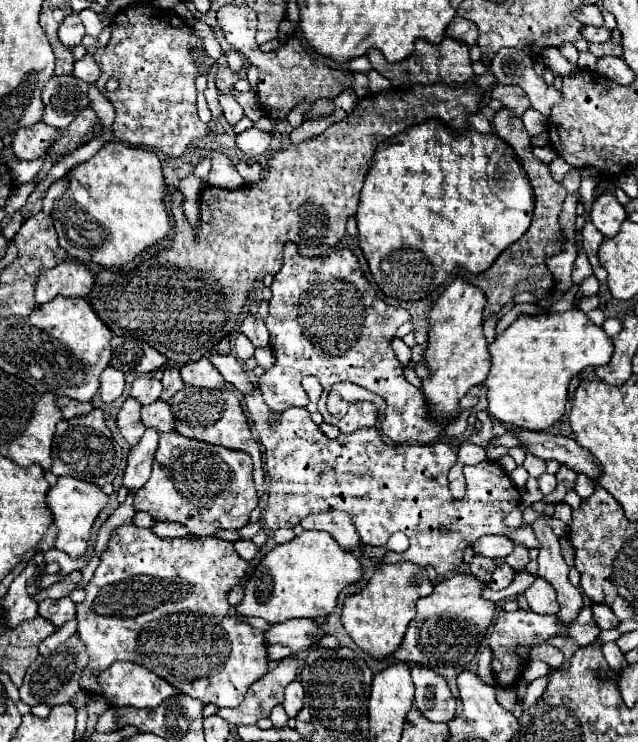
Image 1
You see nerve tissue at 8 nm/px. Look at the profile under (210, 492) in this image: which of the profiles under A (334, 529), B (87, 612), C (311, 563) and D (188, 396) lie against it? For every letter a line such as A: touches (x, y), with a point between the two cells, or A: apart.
A: apart
B: touches (202, 536)
C: apart
D: touches (216, 444)

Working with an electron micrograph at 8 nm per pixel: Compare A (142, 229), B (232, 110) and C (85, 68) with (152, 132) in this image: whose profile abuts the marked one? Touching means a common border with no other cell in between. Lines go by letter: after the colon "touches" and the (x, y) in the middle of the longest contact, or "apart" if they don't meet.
A: touches (137, 146)
B: apart
C: touches (99, 66)

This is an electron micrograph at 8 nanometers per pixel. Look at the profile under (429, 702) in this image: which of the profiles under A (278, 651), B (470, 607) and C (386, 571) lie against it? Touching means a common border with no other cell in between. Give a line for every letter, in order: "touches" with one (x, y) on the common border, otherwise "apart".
A: apart
B: touches (424, 665)
C: apart

